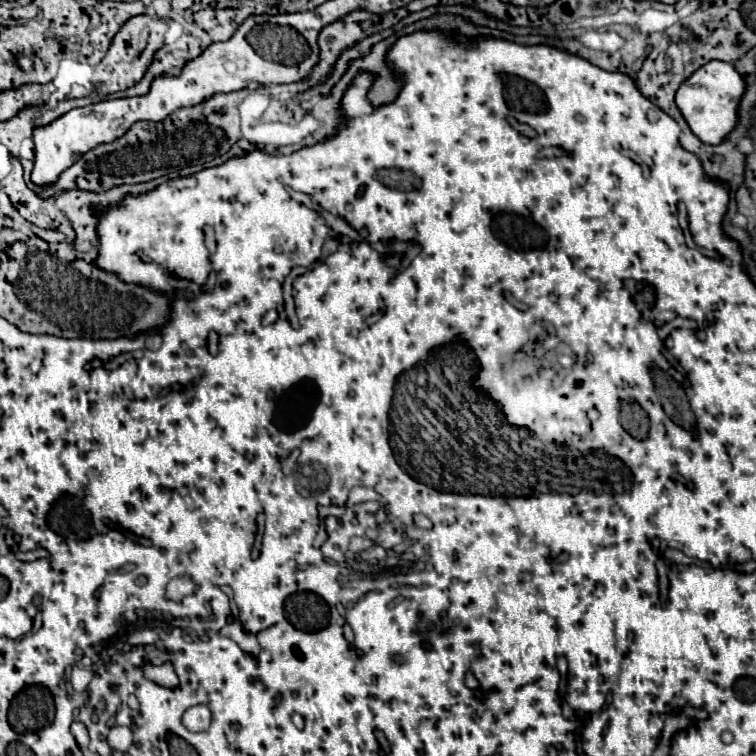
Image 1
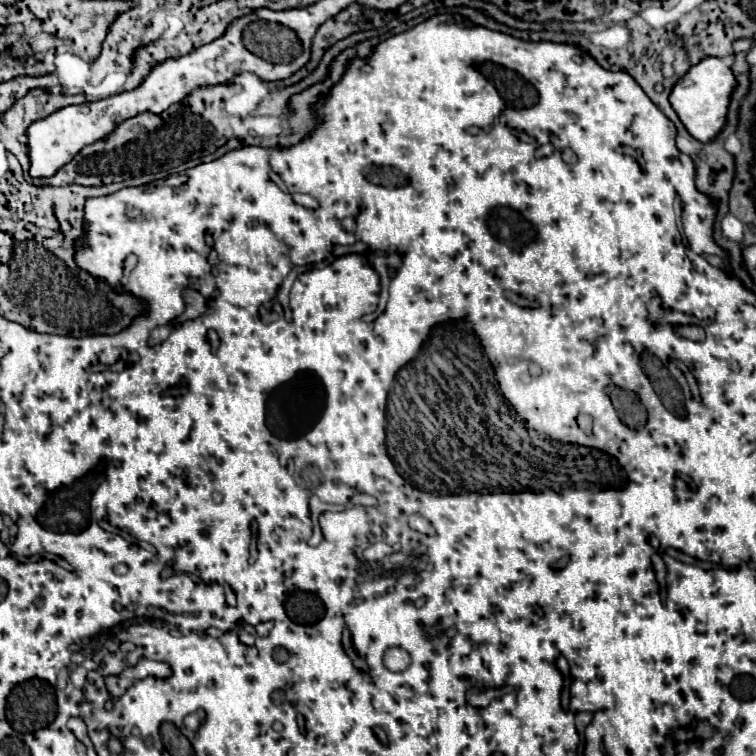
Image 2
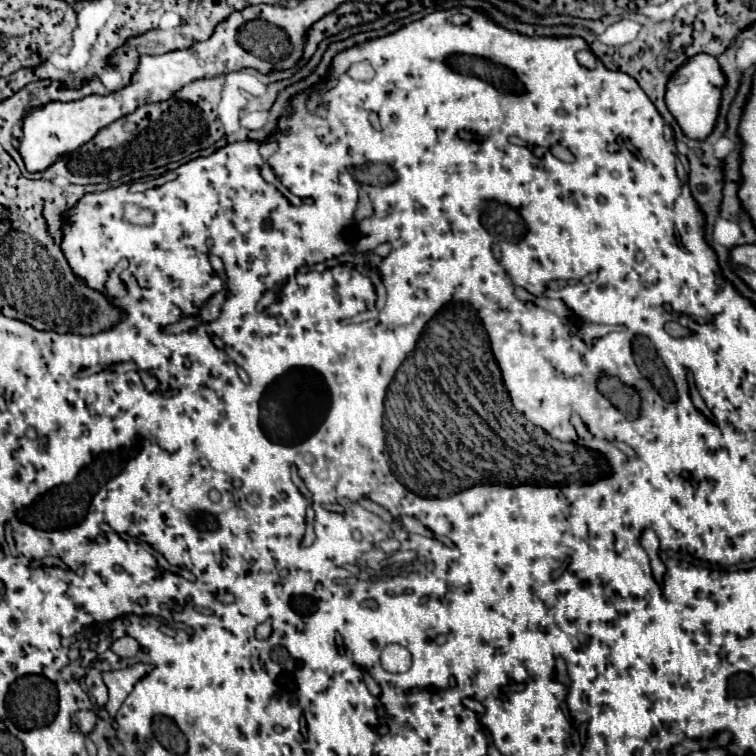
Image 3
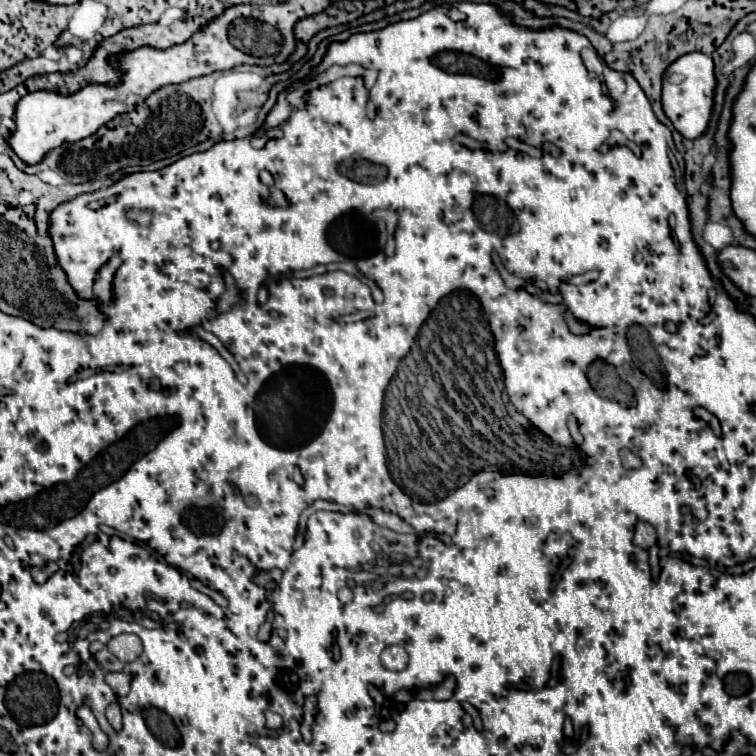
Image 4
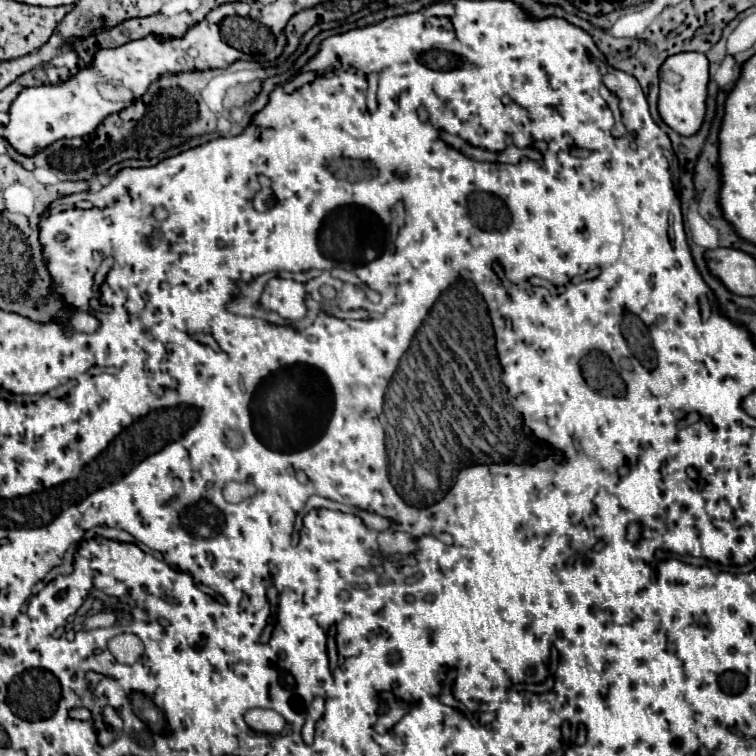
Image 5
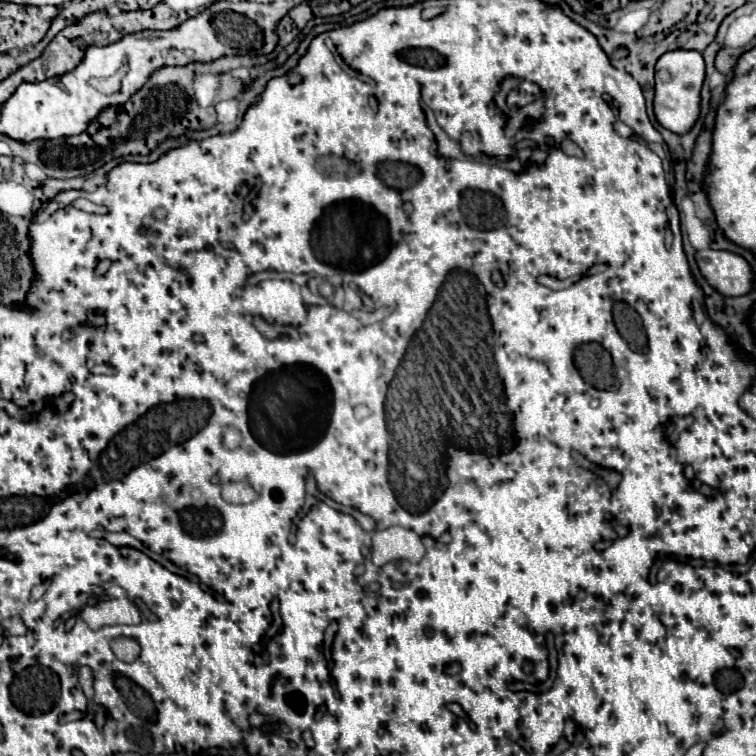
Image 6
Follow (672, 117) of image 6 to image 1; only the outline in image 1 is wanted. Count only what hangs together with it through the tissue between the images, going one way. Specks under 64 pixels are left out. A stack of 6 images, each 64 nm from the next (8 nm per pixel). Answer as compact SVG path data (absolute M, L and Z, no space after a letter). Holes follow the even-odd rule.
M712 60L698 68L676 92L676 104L684 114L686 122L690 124L692 132L704 144L722 144L724 138L736 128L738 124L738 106L746 92L744 76L728 62Z

